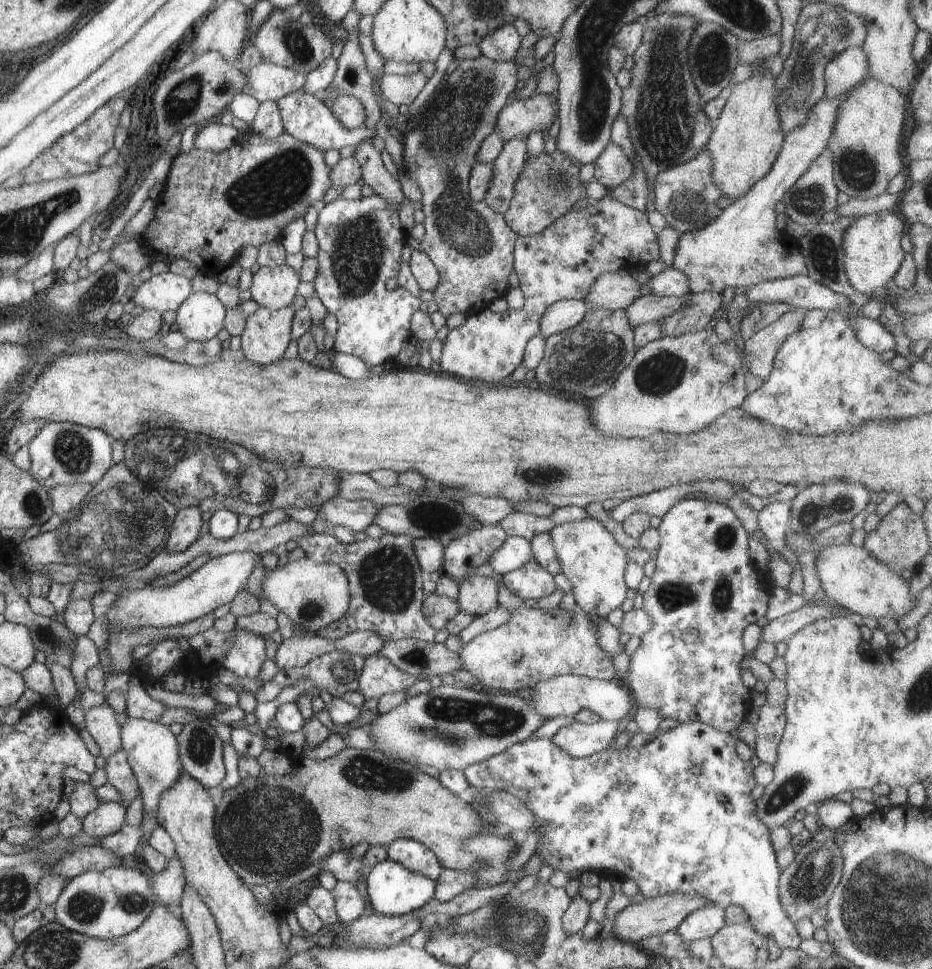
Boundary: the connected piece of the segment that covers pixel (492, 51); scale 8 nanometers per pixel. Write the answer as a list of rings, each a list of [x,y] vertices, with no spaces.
[[[504,24],[494,30],[494,34],[488,34],[478,44],[478,48],[484,58],[494,62],[512,62],[518,54],[522,39],[513,24]]]

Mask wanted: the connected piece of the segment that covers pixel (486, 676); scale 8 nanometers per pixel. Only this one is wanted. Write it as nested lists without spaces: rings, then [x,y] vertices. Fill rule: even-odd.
[[[525,603],[510,610],[510,620],[495,630],[480,634],[458,653],[462,669],[479,681],[478,688],[492,692],[519,693],[538,688],[540,682],[558,676],[617,680],[612,655],[598,644],[598,627],[588,614],[560,606],[541,610]]]

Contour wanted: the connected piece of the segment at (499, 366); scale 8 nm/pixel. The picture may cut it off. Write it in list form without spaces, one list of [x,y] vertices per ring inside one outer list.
[[[606,195],[598,201],[591,201],[581,211],[569,211],[542,233],[519,236],[515,242],[513,270],[520,278],[519,290],[523,294],[524,303],[520,310],[506,308],[504,312],[495,313],[489,308],[476,315],[467,316],[462,326],[450,330],[443,342],[439,360],[442,373],[463,381],[505,383],[518,366],[521,366],[526,346],[530,338],[538,334],[542,316],[548,306],[565,299],[583,300],[602,274],[618,272],[622,268],[630,271],[638,265],[647,266],[651,261],[659,260],[660,246],[656,240],[656,231],[650,225],[647,213],[625,206],[616,198]]]

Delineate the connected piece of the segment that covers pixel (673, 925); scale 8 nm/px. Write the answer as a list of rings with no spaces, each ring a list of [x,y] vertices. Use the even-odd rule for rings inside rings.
[[[668,894],[668,896],[658,896],[654,899],[645,899],[643,902],[628,904],[622,912],[618,912],[614,919],[612,928],[613,937],[637,946],[642,940],[666,932],[675,930],[682,924],[688,914],[708,906],[706,898],[698,896],[698,894]]]

